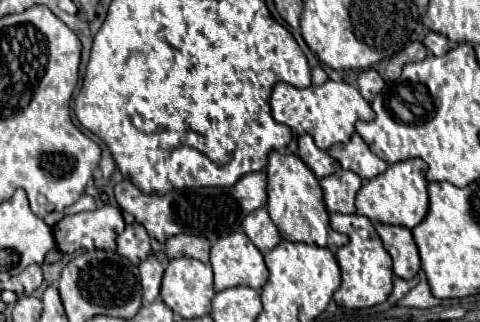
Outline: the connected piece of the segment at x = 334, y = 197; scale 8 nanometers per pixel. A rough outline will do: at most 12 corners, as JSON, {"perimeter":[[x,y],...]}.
{"perimeter":[[349,170],[321,178],[329,212],[355,214],[363,180]]}

